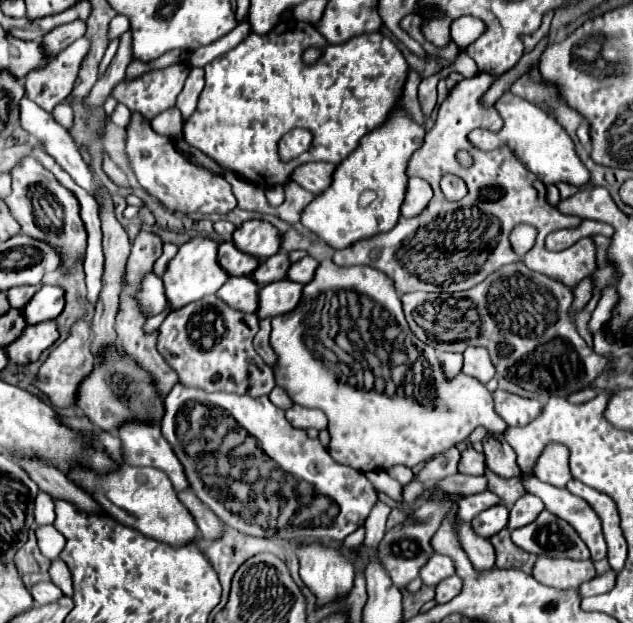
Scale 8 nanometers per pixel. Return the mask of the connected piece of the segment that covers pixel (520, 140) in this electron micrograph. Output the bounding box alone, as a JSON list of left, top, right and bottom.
[469,92,589,184]

